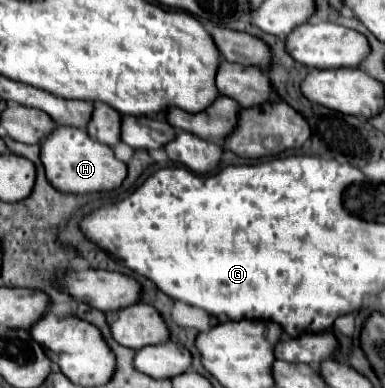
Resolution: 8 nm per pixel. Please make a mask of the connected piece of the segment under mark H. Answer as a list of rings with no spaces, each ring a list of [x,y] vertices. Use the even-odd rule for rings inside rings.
[[[57,126],[51,134],[45,136],[45,140],[39,146],[47,180],[61,192],[85,194],[85,192],[113,190],[119,188],[123,178],[127,176],[125,162],[117,160],[109,146],[89,138],[89,134],[83,128]]]

